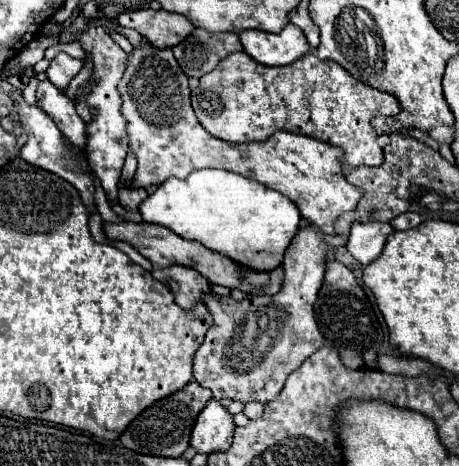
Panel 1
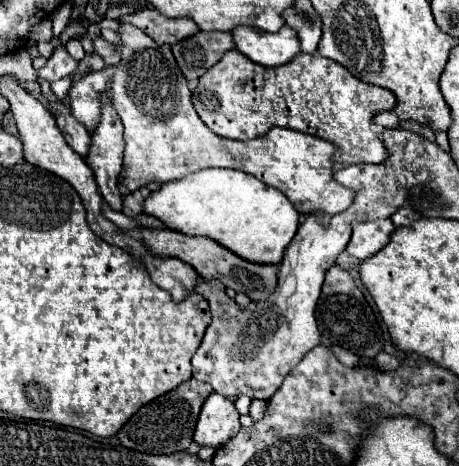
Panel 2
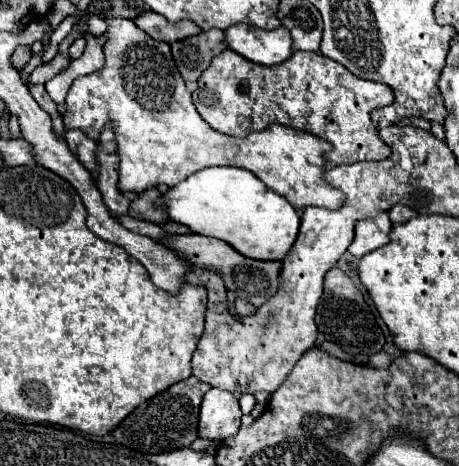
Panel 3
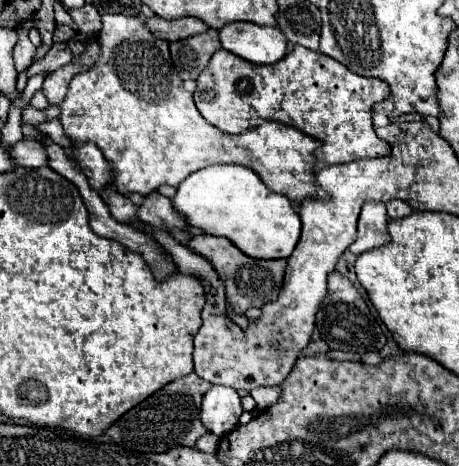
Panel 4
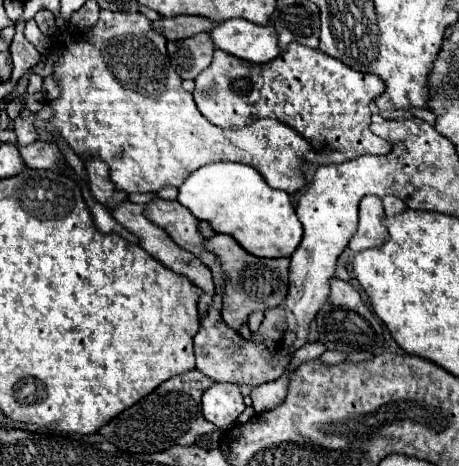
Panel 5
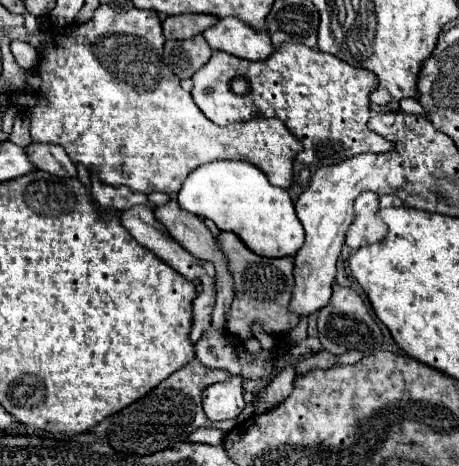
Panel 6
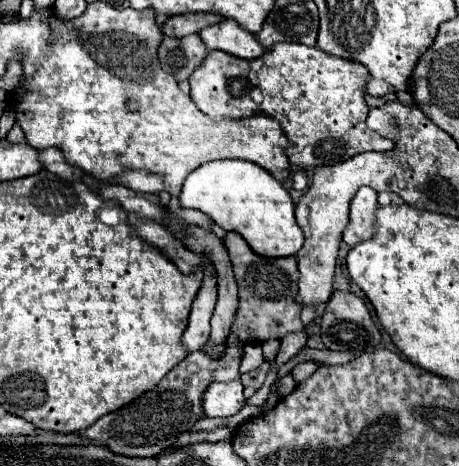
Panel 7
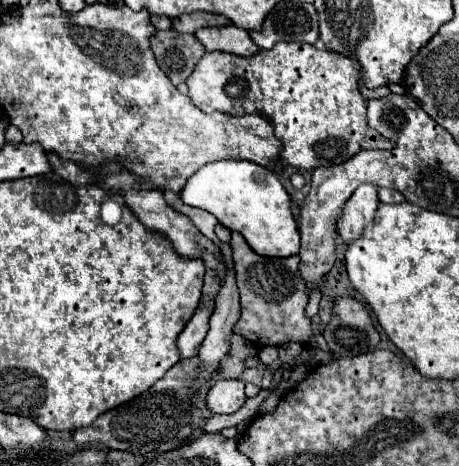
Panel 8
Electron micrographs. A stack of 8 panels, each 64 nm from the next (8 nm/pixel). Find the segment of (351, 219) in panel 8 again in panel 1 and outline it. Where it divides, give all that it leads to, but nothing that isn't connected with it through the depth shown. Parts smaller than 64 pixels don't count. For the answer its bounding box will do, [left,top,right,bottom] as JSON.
[346,222,394,266]

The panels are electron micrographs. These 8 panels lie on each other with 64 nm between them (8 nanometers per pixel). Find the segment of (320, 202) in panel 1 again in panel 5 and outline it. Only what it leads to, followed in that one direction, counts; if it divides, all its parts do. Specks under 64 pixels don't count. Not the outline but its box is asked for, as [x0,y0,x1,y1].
[50,10,310,194]

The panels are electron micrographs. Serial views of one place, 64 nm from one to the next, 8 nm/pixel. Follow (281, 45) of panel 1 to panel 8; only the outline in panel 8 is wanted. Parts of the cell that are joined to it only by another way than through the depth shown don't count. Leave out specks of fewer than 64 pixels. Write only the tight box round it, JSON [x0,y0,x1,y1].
[196,24,260,56]

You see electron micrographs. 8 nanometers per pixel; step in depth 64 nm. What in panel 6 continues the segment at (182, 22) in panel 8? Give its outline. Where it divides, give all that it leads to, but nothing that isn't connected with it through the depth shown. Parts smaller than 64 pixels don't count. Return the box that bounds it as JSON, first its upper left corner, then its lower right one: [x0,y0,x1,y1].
[162,14,218,40]

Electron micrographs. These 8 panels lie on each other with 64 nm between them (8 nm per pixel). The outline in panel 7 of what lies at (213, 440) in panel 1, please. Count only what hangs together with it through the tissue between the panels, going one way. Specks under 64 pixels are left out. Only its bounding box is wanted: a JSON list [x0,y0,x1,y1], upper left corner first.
[202,344,264,418]

